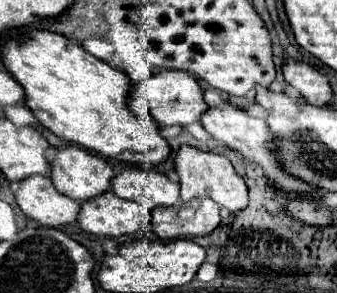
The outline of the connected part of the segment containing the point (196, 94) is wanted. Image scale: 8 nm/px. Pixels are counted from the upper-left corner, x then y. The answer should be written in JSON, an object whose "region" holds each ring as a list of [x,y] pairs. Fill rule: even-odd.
{"region":[[[160,71],[148,77],[146,81],[132,85],[130,97],[128,97],[128,107],[136,115],[150,113],[158,123],[164,125],[188,125],[188,123],[198,123],[200,115],[208,109],[208,105],[202,99],[202,87],[198,81],[184,73],[184,71]]]}

